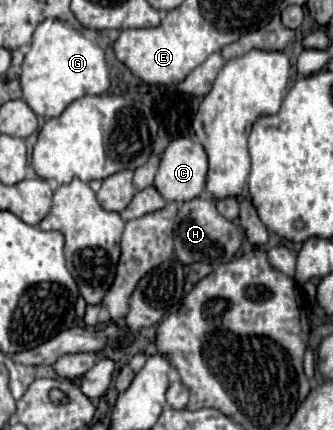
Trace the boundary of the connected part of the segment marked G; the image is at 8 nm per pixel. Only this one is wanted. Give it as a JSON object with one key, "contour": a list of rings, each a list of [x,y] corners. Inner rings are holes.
{"contour":[[[53,18],[43,20],[35,28],[31,50],[25,54],[19,80],[23,100],[37,116],[43,118],[59,116],[73,100],[85,94],[105,94],[111,86],[101,46]]]}

